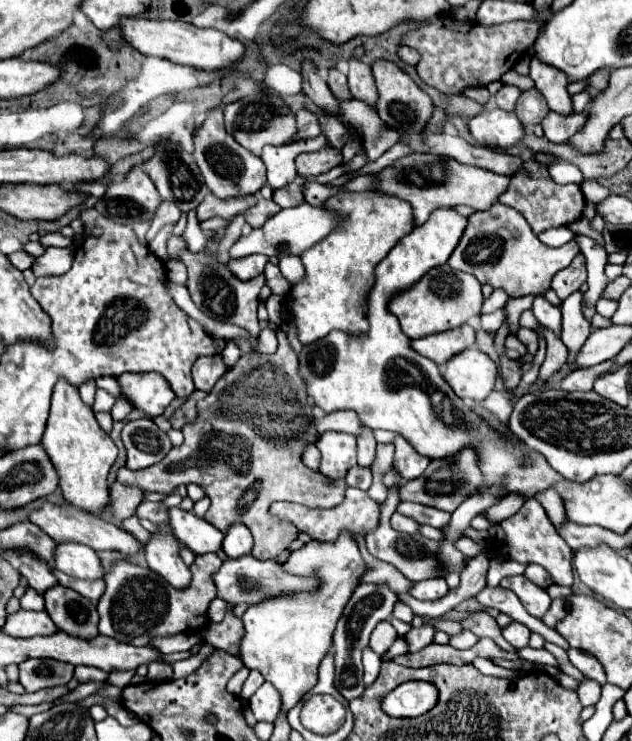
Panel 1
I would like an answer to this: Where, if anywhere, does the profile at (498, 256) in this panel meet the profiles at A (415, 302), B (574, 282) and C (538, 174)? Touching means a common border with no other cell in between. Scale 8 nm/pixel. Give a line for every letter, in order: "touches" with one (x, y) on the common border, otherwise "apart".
A: touches (465, 272)
B: touches (561, 268)
C: touches (520, 214)

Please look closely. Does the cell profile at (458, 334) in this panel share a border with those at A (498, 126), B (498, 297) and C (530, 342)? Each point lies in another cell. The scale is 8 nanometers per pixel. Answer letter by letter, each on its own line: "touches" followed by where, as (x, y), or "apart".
A: apart
B: apart
C: apart

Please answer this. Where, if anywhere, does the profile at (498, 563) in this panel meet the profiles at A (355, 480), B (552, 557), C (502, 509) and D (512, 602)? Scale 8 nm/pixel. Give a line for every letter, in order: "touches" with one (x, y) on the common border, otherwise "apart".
A: apart
B: touches (510, 559)
C: apart
D: touches (492, 587)

